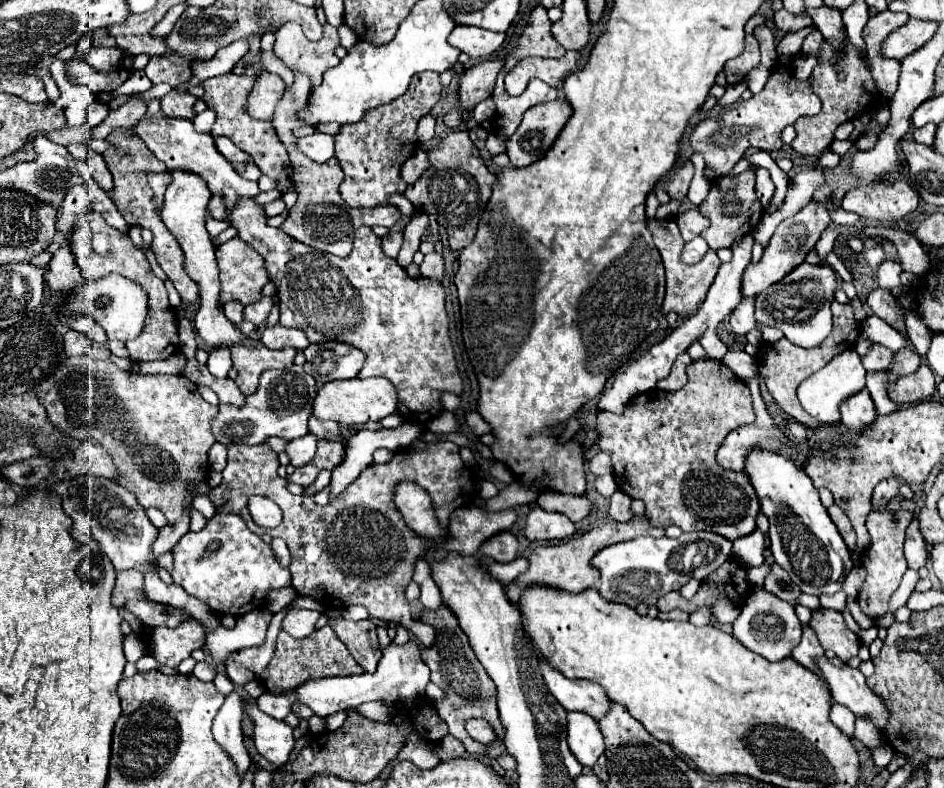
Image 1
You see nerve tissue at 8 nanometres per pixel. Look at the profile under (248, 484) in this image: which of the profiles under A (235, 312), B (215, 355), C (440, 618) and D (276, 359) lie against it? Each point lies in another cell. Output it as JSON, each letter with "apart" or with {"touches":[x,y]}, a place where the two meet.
{"A":"apart","B":"apart","C":{"touches":[435,633]},"D":"apart"}

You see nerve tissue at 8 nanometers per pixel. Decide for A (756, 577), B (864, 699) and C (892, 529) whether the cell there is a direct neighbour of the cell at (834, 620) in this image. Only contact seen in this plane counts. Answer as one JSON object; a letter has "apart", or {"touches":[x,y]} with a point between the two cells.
{"A":"apart","B":{"touches":[841,659]},"C":"apart"}

